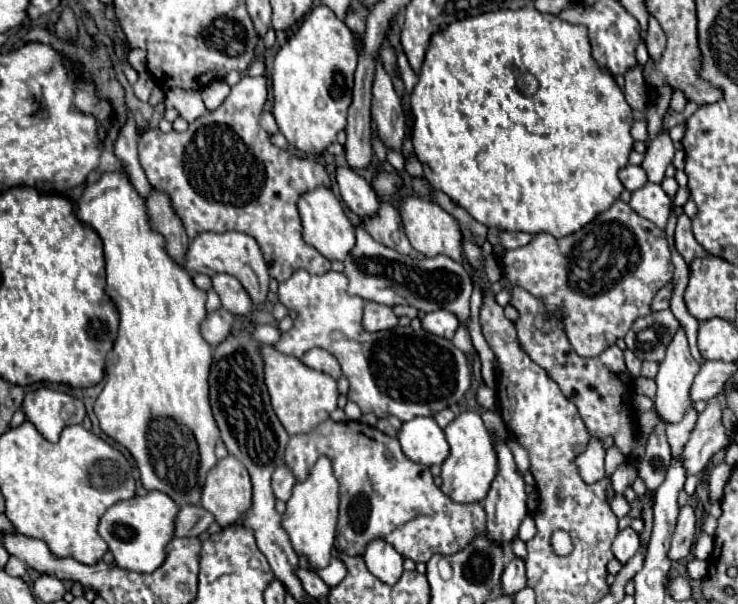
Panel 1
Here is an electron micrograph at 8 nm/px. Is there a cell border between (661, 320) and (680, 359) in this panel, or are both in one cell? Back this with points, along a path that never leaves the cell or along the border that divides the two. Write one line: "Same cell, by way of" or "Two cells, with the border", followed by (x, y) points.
Two cells, with the border (659, 364), (664, 360), (669, 342), (672, 342), (672, 339), (676, 336), (676, 333), (681, 328)

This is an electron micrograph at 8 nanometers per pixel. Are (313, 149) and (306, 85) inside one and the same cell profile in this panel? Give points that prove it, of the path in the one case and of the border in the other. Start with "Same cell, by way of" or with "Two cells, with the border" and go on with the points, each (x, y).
Same cell, by way of (304, 137), (310, 100)

